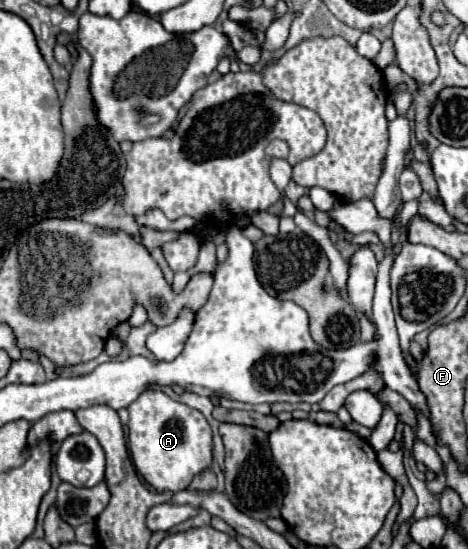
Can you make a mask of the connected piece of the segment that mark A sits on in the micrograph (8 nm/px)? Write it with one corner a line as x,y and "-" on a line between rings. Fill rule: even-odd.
145,390
129,408
129,452
137,472
157,492
185,490
193,476
213,462
211,428
199,410
171,400
161,390

